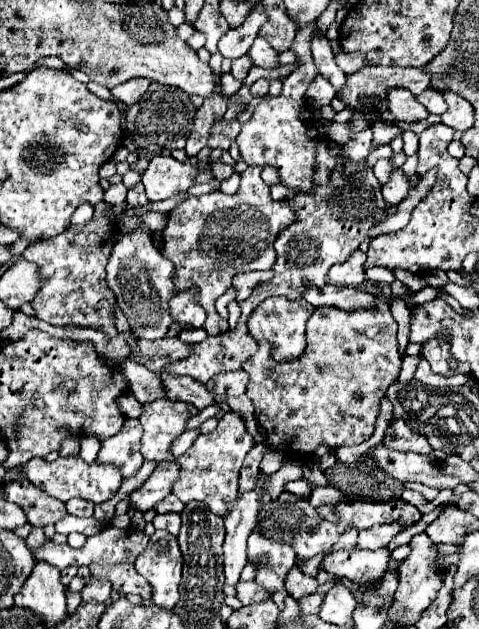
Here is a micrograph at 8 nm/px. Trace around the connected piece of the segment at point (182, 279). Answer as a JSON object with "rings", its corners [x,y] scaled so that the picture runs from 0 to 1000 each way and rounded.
{"rings":[[[520,264],[501,281],[503,302],[491,312],[453,302],[374,321],[353,337],[340,366],[344,388],[336,401],[365,420],[365,458],[370,464],[399,458],[399,452],[415,458],[411,480],[432,493],[424,518],[432,531],[461,531],[478,521],[453,499],[449,477],[482,458],[482,442],[499,432],[562,429],[574,417],[574,378],[616,350],[599,321],[566,318],[562,296],[545,283],[545,266]]]}

